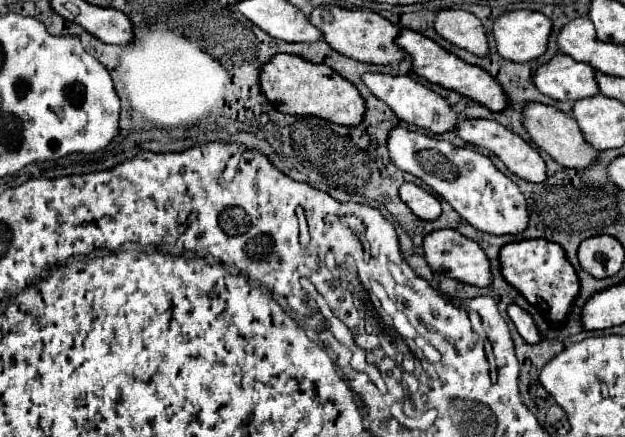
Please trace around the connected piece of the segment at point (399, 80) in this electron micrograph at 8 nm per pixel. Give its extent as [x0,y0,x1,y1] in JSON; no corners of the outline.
[362,73,458,133]

